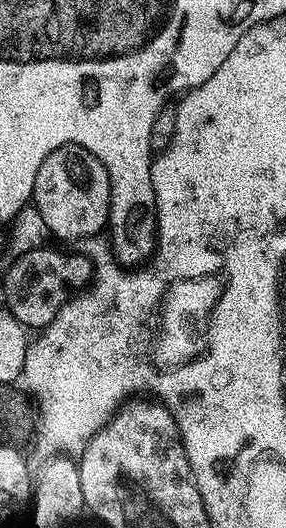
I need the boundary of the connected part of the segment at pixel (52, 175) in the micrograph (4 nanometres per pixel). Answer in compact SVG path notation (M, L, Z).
M64 146L47 156L43 164L39 164L39 172L35 175L32 205L37 205L37 214L41 217L40 225L49 230L54 239L62 238L65 242L77 242L80 238L93 238L109 225L109 174L103 164L88 157L73 158L74 147Z

